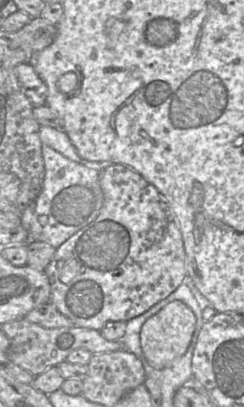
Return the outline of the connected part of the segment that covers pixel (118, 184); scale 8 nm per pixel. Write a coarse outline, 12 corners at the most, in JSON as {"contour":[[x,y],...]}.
{"contour":[[127,165],[56,248],[50,301],[100,331],[187,276],[176,218]]}

